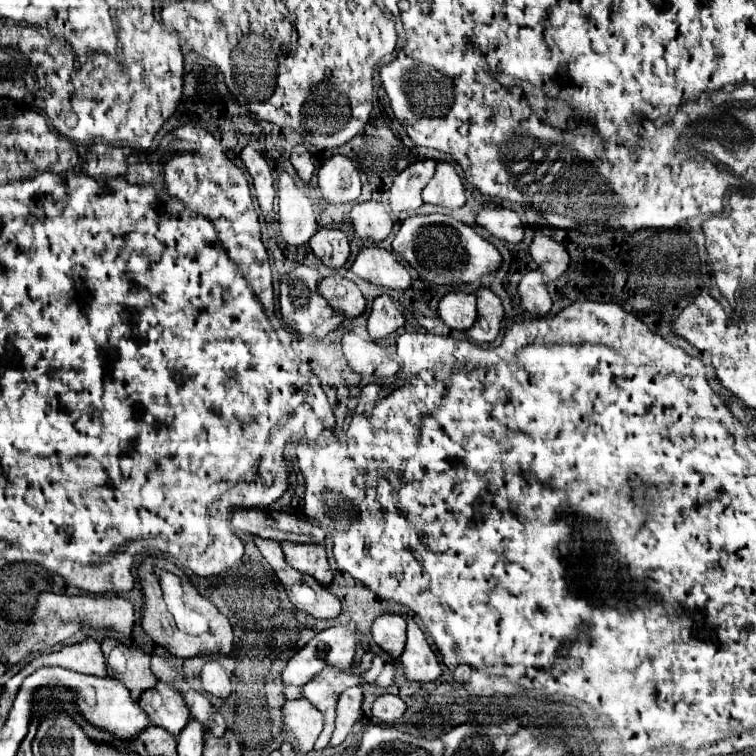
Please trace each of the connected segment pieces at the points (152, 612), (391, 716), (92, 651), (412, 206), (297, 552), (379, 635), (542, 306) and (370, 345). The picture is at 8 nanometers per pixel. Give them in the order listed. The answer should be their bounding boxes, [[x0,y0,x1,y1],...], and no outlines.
[[139,557,233,657],[373,695,407,723],[37,639,107,677],[389,161,435,213],[281,543,333,585],[373,615,407,661],[519,271,551,315],[343,333,399,377]]

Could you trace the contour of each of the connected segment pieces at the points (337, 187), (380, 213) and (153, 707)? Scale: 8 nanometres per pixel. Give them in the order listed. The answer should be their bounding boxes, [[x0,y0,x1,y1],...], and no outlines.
[[317,155,361,205],[349,201,393,243],[139,681,189,737]]

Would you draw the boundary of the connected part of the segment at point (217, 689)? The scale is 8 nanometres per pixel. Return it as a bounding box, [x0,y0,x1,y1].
[201,659,231,699]

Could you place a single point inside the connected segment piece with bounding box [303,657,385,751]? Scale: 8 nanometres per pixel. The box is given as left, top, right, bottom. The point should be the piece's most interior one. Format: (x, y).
(324, 690)

